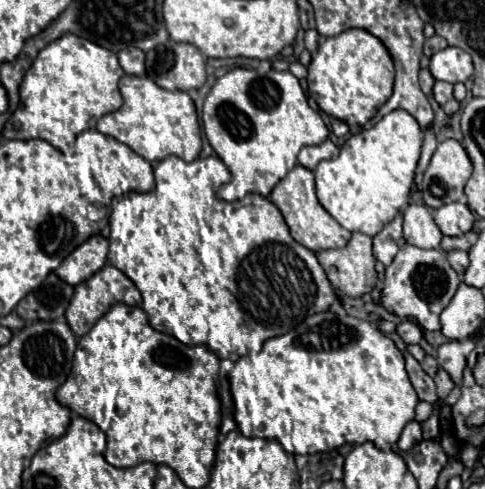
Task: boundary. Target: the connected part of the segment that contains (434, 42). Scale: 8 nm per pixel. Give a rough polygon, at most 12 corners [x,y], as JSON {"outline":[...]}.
{"outline":[[441,36],[425,40],[425,56],[435,52],[447,46],[447,40]]}

